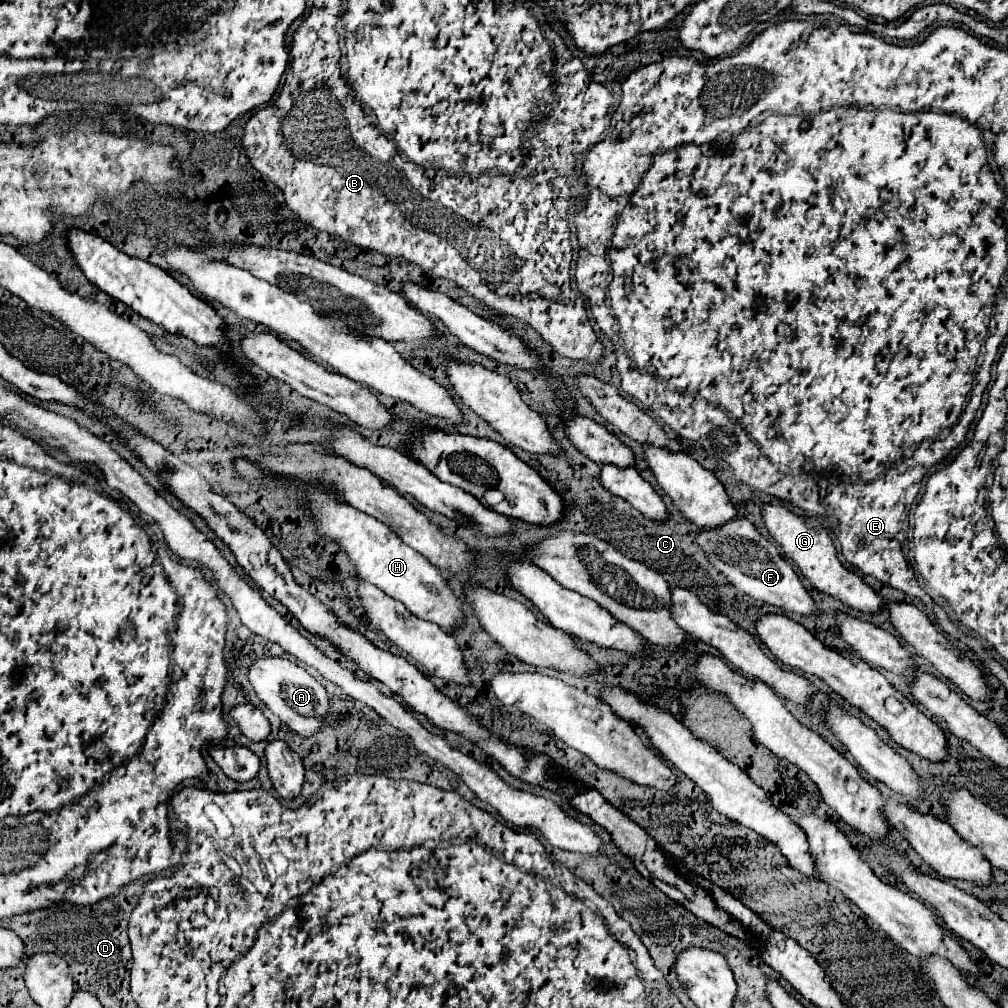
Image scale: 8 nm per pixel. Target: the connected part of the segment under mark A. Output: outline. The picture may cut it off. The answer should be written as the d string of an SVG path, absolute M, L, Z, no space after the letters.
M267 656L249 668L249 682L267 708L301 738L311 738L323 728L323 714L329 708L329 696L327 690L305 668L285 658Z

